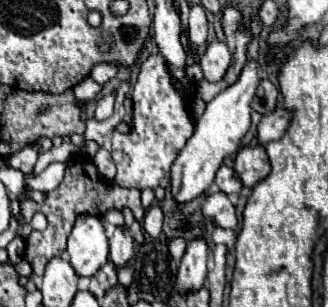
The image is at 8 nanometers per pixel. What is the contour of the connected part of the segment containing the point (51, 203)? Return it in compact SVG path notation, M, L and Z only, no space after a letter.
M76 158L76 162L68 164L62 184L56 190L48 192L46 198L44 198L44 202L40 202L40 204L34 202L34 200L24 200L22 202L24 222L32 222L32 216L36 212L42 212L48 218L48 228L44 232L32 230L32 234L26 240L26 260L32 266L32 274L36 278L42 278L46 264L52 258L64 254L64 250L66 250L66 238L68 238L68 234L70 234L70 230L72 230L72 226L74 226L74 222L76 222L76 218L80 214L98 216L100 220L104 220L104 216L110 210L120 210L122 212L124 208L130 208L132 214L134 214L134 220L142 222L146 210L140 204L140 192L136 192L134 188L120 188L120 186L116 186L112 182L102 180L100 174L98 174L98 168L94 166L92 160Z

